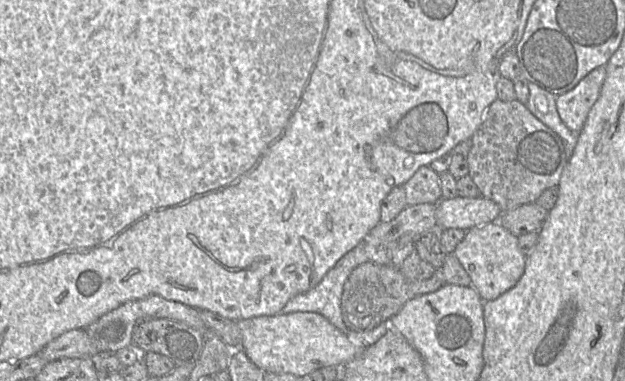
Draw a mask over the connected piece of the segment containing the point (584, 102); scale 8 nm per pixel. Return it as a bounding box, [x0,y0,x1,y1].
[556,67,606,133]

